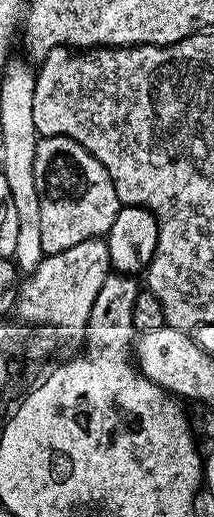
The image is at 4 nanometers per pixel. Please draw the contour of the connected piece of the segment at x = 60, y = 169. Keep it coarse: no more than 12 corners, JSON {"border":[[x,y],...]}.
{"border":[[39,136],[40,247],[105,238],[120,208],[83,145]]}

